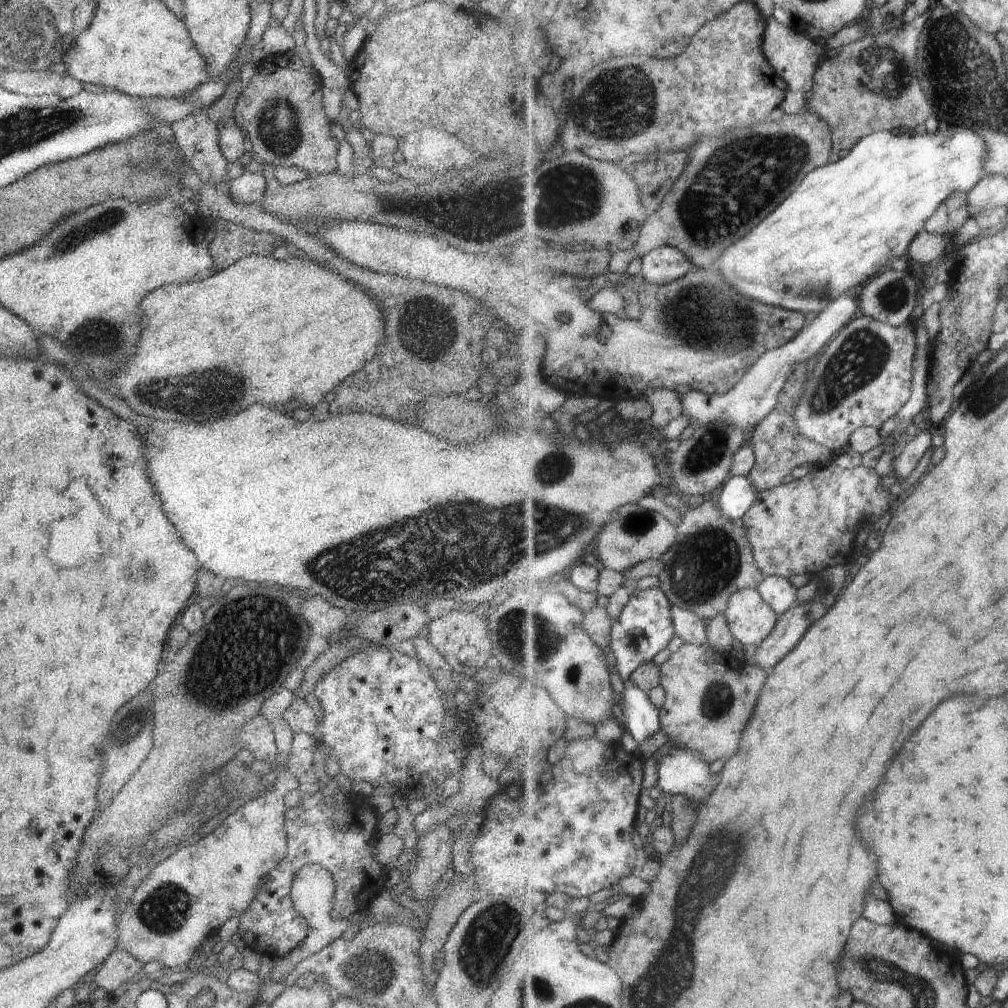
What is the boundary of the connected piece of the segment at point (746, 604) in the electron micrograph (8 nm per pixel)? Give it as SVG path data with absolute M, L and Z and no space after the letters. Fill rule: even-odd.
M746 588L730 598L726 618L734 637L758 648L778 625L778 615L758 589Z

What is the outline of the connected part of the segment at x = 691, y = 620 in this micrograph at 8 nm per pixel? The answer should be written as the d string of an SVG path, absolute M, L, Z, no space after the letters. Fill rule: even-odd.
M672 604L672 614L677 634L682 636L685 643L698 644L698 646L709 645L708 622L702 620L696 612L674 604Z

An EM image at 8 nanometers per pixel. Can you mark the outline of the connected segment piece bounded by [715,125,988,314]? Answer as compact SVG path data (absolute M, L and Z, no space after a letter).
M941 125L941 127L940 127L940 128L939 128L939 129L938 129L938 130L937 130L937 131L935 131L935 132L932 132L932 133L930 133L930 132L928 132L928 133L926 133L926 134L913 134L913 133L910 133L910 132L908 132L908 133L906 133L906 134L905 134L905 133L901 133L901 132L897 132L897 131L888 131L888 132L886 132L886 130L884 130L884 132L878 132L878 133L876 133L876 134L872 134L872 135L871 135L871 136L870 136L870 137L865 137L865 138L864 138L864 139L863 139L863 140L862 140L862 141L861 141L861 142L860 142L860 143L859 143L859 144L858 144L858 145L857 145L857 146L856 146L856 147L855 147L855 148L854 148L854 150L852 150L852 152L850 152L850 156L846 156L846 158L844 158L844 160L838 160L838 162L834 162L834 164L830 164L830 166L826 166L826 168L818 168L818 170L814 170L814 174L810 174L810 178L806 178L806 182L804 182L804 184L802 184L802 186L800 186L800 188L798 188L798 190L796 190L796 192L794 192L794 194L792 194L792 196L790 196L790 198L788 198L788 200L786 200L786 202L784 202L784 204L782 204L782 206L780 206L780 208L778 208L778 210L776 210L776 212L774 212L774 214L772 214L772 216L770 216L770 218L766 218L766 220L764 220L764 222L762 222L762 224L760 224L760 226L758 226L758 230L754 230L754 234L748 234L748 236L746 236L746 238L744 238L744 240L742 240L742 242L738 242L738 244L736 244L736 246L732 246L732 248L730 248L730 250L728 250L728 252L726 252L726 268L720 268L720 266L715 266L715 267L718 267L718 268L719 268L719 269L720 269L720 270L724 270L724 274L726 274L726 278L728 278L728 280L730 280L730 282L732 282L732 284L736 284L736 288L738 288L738 290L742 290L742 292L744 292L744 294L746 294L746 296L750 296L750 298L754 298L754 300L760 300L760 302L764 302L764 304L772 304L772 306L782 306L782 308L790 308L790 310L800 310L800 312L817 312L817 313L819 313L819 314L820 314L820 313L822 313L822 312L826 312L826 310L828 310L828 308L830 308L830 306L832 306L832 304L834 304L834 302L836 302L836 300L838 300L838 298L842 298L842 294L850 294L850 292L853 292L853 291L854 291L854 292L859 292L859 291L860 291L860 290L862 290L862 289L863 289L863 288L864 288L864 287L865 287L865 286L866 286L866 285L867 285L867 284L868 284L868 283L869 283L869 282L870 282L870 281L871 281L871 280L873 280L873 279L874 279L874 278L875 278L875 277L878 277L878 276L879 276L879 275L881 275L881 274L882 274L882 273L883 273L883 272L885 272L885 271L886 271L886 269L887 269L887 267L888 267L888 266L889 266L889 264L890 264L890 263L891 263L891 261L893 261L893 260L896 260L896 258L901 258L901 259L903 259L903 260L908 260L908 262L910 262L910 264L912 264L912 266L910 266L910 269L911 269L911 270L912 270L912 271L913 271L913 272L914 272L914 273L916 273L916 274L917 274L917 275L918 275L918 276L920 276L920 275L922 275L922 272L921 272L921 268L920 268L920 267L921 267L921 265L920 265L920 264L919 264L919 263L917 263L917 262L916 262L916 261L915 261L915 260L914 260L914 259L913 259L913 258L912 258L912 256L910 256L910 252L911 252L911 248L910 248L910 246L913 246L913 243L914 243L914 240L916 240L916 238L918 238L918 234L921 234L921 233L922 233L922 232L923 232L923 231L925 231L925 230L926 230L926 222L928 222L928 218L932 218L932 216L934 216L934 214L936 214L936 212L938 212L938 210L940 210L940 208L942 208L942 206L944 206L944 204L946 204L946 202L948 202L948 200L950 200L950 198L952 198L952 196L956 196L956 194L958 194L958 192L968 192L968 193L970 193L970 192L971 192L971 191L972 191L972 190L973 190L973 189L974 189L974 186L978 186L978 182L981 182L981 181L982 181L982 180L983 180L983 178L984 178L984 176L985 176L985 175L986 175L986 174L985 174L985 172L984 172L984 170L983 170L983 169L984 169L984 160L986 160L986 158L988 158L988 146L986 146L986 140L984 140L984 138L982 138L982 136L976 136L976 132L974 132L974 130L966 130L966 128L962 128L962 126L952 126L952 125Z

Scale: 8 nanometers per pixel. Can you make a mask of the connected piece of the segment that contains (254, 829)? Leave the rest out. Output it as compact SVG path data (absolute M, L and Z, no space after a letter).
M268 790L250 797L234 814L226 815L224 823L215 832L202 839L196 838L196 842L193 840L183 844L180 850L158 864L150 874L145 872L148 878L143 879L124 912L118 916L118 946L115 950L124 950L144 965L159 962L170 969L189 964L192 954L200 948L204 938L208 938L226 920L239 916L250 906L255 900L258 882L286 856L287 809L282 791Z

